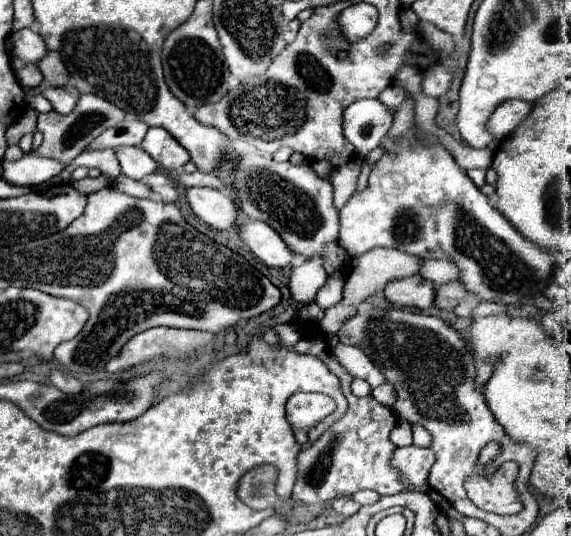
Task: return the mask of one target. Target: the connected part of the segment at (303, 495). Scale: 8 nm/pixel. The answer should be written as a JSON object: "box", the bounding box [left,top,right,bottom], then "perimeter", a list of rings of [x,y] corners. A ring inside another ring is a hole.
{"box":[293,380,405,508],"perimeter":[[[341,380],[343,394],[349,402],[347,414],[331,428],[327,428],[317,442],[309,442],[309,438],[299,442],[301,452],[297,456],[299,472],[293,486],[293,502],[301,502],[309,508],[319,508],[335,498],[351,496],[359,490],[375,490],[379,494],[397,494],[405,490],[397,478],[397,472],[389,466],[389,458],[395,450],[389,434],[397,424],[397,418],[373,396],[353,396],[351,382],[353,380]]]}

